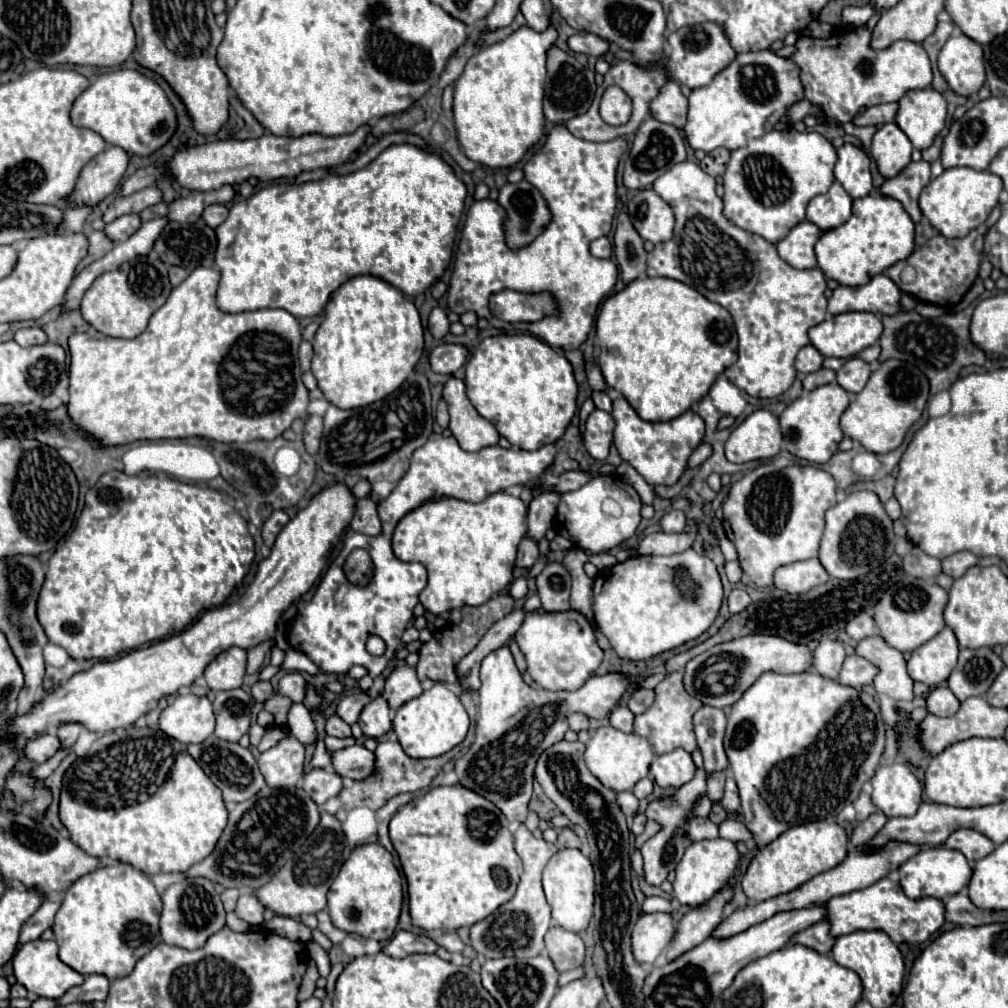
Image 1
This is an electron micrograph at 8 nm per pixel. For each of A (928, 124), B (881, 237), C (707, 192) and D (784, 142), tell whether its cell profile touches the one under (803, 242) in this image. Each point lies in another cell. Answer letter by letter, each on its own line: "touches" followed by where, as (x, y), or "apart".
A: apart
B: touches (814, 250)
C: touches (788, 263)
D: touches (790, 229)

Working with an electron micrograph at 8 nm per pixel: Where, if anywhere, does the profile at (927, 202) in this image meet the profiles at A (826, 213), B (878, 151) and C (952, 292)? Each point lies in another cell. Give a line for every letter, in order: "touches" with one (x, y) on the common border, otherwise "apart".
A: apart
B: apart
C: touches (959, 237)

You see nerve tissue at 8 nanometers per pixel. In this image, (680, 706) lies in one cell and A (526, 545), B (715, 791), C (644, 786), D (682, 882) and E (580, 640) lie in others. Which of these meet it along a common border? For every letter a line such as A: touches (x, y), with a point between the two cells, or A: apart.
A: apart
B: apart
C: apart
D: apart
E: apart

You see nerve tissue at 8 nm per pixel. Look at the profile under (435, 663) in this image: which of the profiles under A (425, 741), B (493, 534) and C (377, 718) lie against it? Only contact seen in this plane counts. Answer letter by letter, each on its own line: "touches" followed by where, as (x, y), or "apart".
A: touches (444, 683)
B: touches (485, 601)
C: apart

